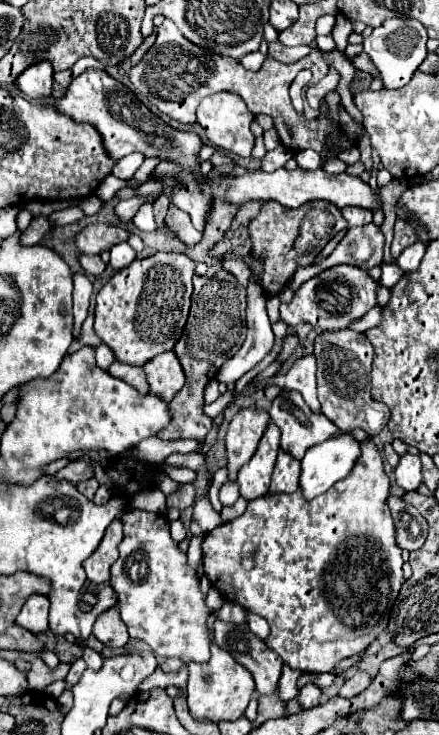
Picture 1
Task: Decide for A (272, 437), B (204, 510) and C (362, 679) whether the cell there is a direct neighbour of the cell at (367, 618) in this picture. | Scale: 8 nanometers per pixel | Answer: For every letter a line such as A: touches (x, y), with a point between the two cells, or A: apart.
A: touches (256, 497)
B: touches (213, 529)
C: apart

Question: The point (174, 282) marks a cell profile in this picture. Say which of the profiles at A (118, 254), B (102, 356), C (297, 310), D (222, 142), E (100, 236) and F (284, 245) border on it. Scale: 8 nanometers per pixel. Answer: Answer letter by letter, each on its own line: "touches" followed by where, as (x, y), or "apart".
A: touches (126, 266)
B: touches (110, 349)
C: apart
D: apart
E: apart
F: apart

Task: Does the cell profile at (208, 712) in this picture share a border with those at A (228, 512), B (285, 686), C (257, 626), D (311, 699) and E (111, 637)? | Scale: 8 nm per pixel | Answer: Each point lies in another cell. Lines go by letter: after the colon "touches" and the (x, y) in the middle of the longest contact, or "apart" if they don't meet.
A: apart
B: apart
C: apart
D: apart
E: apart

